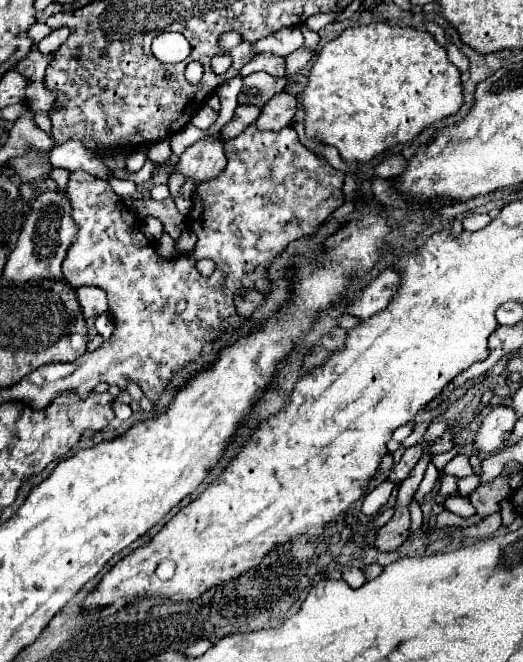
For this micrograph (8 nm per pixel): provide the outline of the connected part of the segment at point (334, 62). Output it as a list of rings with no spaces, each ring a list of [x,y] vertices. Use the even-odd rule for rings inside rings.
[[[369,23],[345,29],[337,39],[329,41],[321,49],[301,103],[307,111],[307,137],[315,137],[325,145],[337,147],[345,161],[369,161],[395,143],[411,141],[427,125],[457,113],[463,105],[461,71],[457,71],[457,67],[449,61],[447,51],[431,33],[389,23]]]

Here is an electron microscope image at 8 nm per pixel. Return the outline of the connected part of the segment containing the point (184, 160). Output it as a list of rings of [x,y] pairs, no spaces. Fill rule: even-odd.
[[[205,137],[187,147],[179,161],[171,167],[171,173],[183,173],[195,183],[215,179],[225,169],[225,153],[223,141],[219,137]]]

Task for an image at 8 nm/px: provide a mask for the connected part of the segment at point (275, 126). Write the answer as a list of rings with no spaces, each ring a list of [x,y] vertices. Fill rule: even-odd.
[[[285,91],[275,95],[261,111],[261,117],[255,121],[255,125],[263,131],[279,131],[281,127],[287,127],[297,111],[297,99]]]

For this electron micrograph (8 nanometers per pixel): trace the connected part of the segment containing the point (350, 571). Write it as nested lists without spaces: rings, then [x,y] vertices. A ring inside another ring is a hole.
[[[345,567],[345,569],[343,569],[343,579],[345,579],[351,587],[355,587],[355,589],[365,583],[363,573],[361,573],[359,569],[355,569],[355,567]]]

